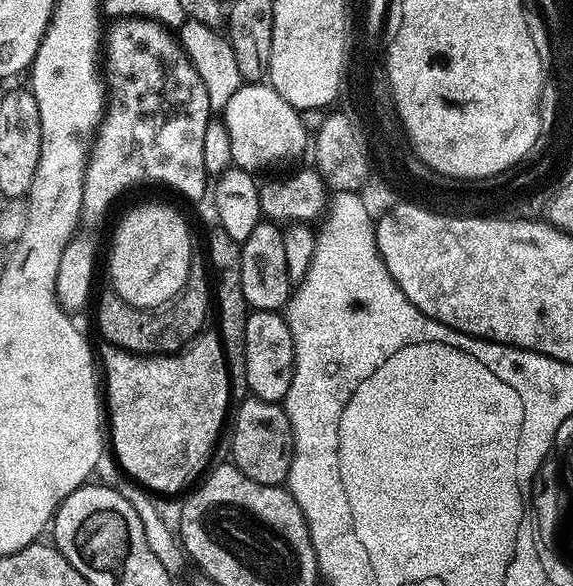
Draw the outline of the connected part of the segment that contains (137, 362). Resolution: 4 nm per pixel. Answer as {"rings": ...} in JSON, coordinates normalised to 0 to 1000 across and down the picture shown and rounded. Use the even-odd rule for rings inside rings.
{"rings":[[[372,561],[353,563],[342,578],[314,599],[284,606],[243,606],[236,599],[216,599],[213,592],[183,589],[173,599],[173,619],[180,628],[187,722],[197,727],[197,770],[213,800],[225,809],[223,816],[262,840],[283,838],[288,845],[319,836],[328,824],[342,826],[366,795],[365,782],[379,763],[386,727],[391,722],[394,727],[403,701],[400,625],[393,621],[384,570]]]}

